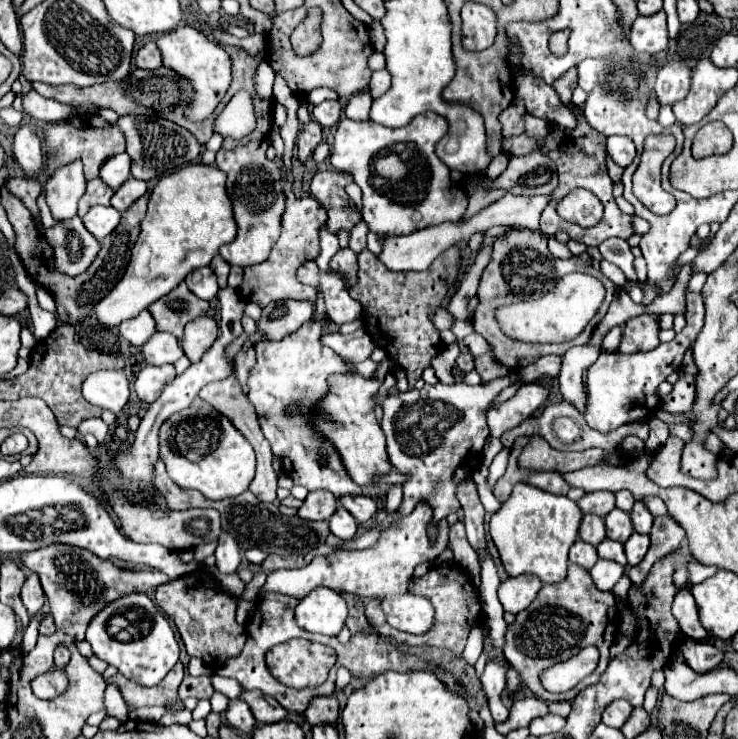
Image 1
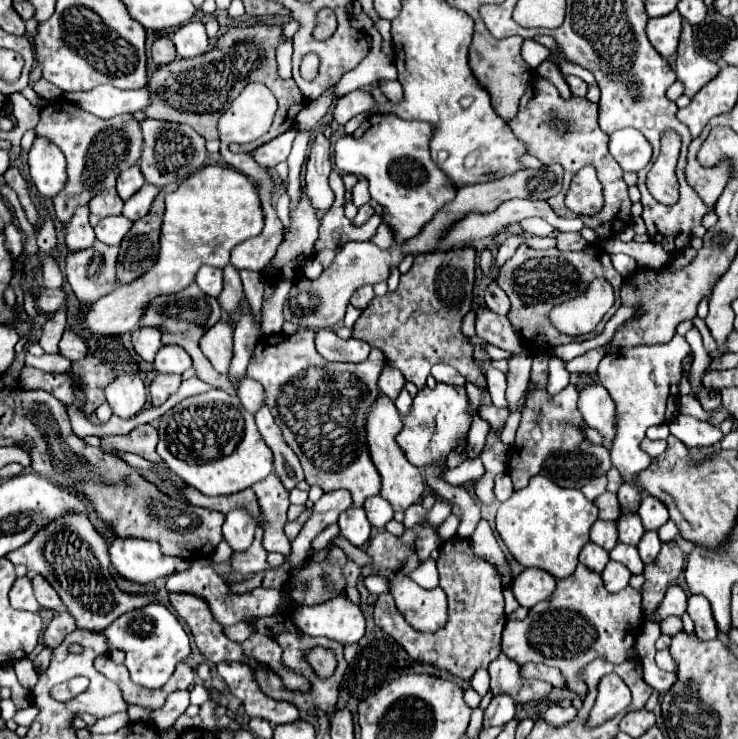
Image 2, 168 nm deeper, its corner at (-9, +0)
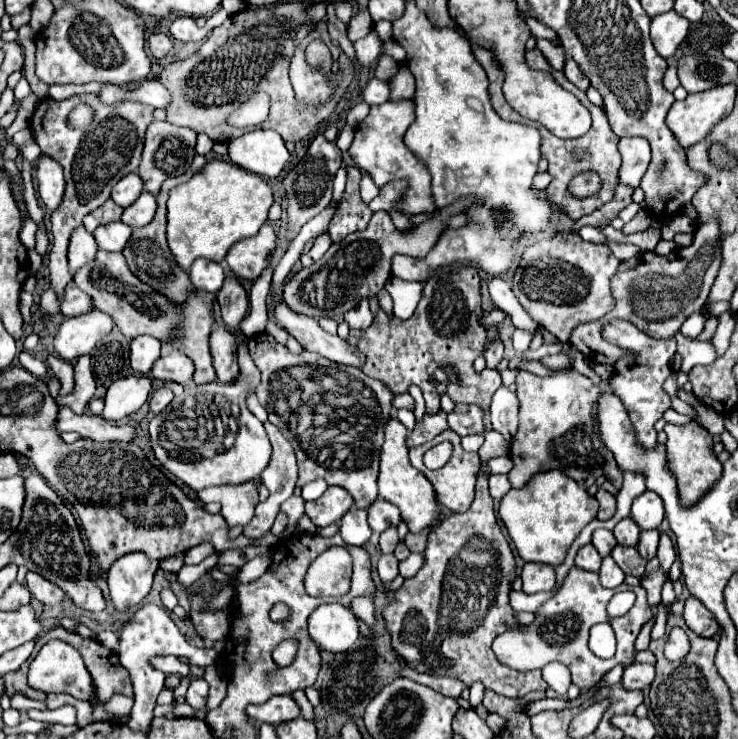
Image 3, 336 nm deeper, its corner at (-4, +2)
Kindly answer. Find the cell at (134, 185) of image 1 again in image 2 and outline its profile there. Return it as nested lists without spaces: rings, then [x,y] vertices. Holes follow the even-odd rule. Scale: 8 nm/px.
[[[144,183],[128,201],[124,201],[124,211],[122,215],[128,217],[130,221],[136,221],[136,219],[142,219],[148,209],[150,209],[150,203],[154,201],[154,197],[158,195],[158,187],[150,185],[150,183]]]

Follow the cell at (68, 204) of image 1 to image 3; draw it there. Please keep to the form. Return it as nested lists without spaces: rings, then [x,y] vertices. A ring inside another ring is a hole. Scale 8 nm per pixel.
[[[79,227],[71,235],[71,243],[69,243],[69,267],[73,271],[81,269],[83,265],[87,265],[89,261],[95,259],[95,253],[97,253],[95,237],[89,235],[83,227]]]

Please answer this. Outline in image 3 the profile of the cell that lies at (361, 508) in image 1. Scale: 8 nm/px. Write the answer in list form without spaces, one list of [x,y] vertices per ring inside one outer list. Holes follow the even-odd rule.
[[[377,499],[367,509],[367,513],[369,513],[369,527],[377,533],[383,533],[385,529],[397,527],[401,523],[401,511],[385,499]]]

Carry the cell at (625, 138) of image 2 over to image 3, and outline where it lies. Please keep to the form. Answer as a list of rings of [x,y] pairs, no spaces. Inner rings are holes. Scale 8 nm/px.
[[[623,137],[619,151],[623,157],[619,167],[619,183],[637,189],[651,161],[651,147],[643,137]]]

